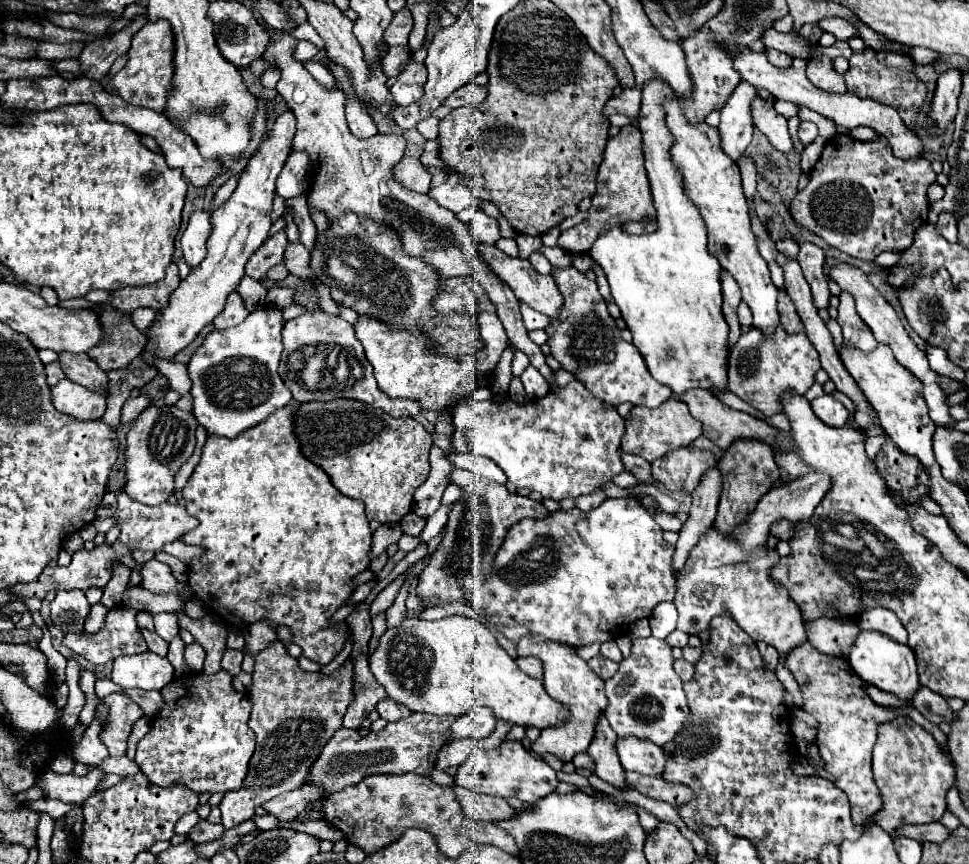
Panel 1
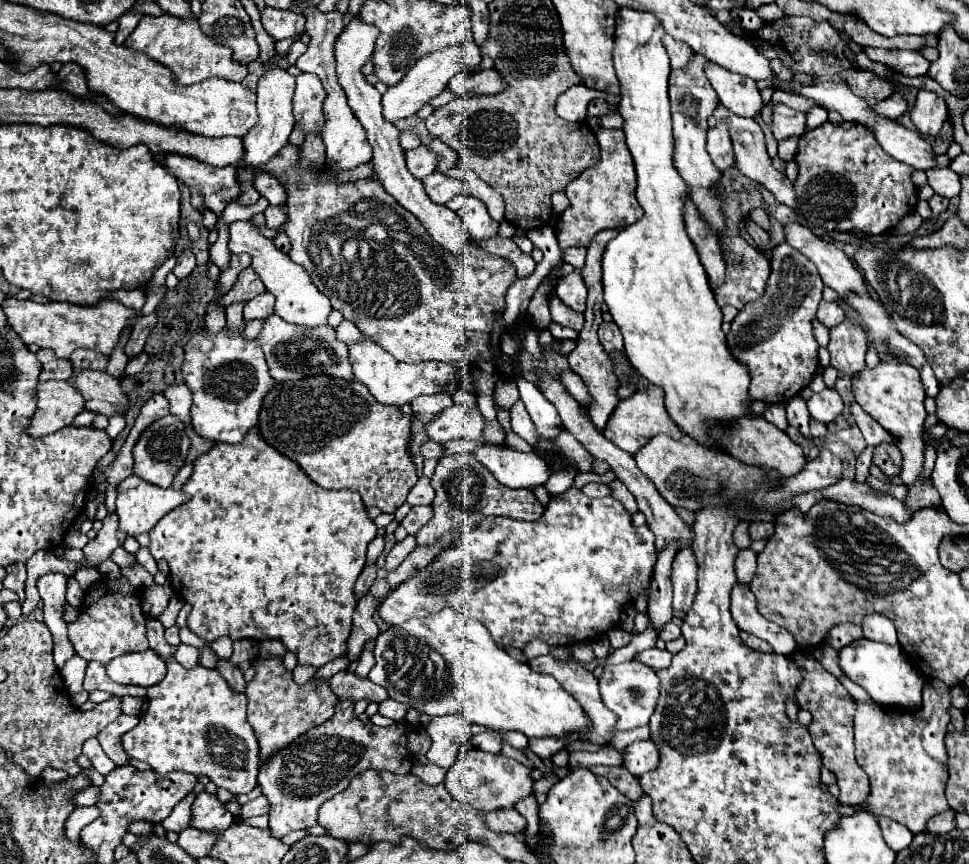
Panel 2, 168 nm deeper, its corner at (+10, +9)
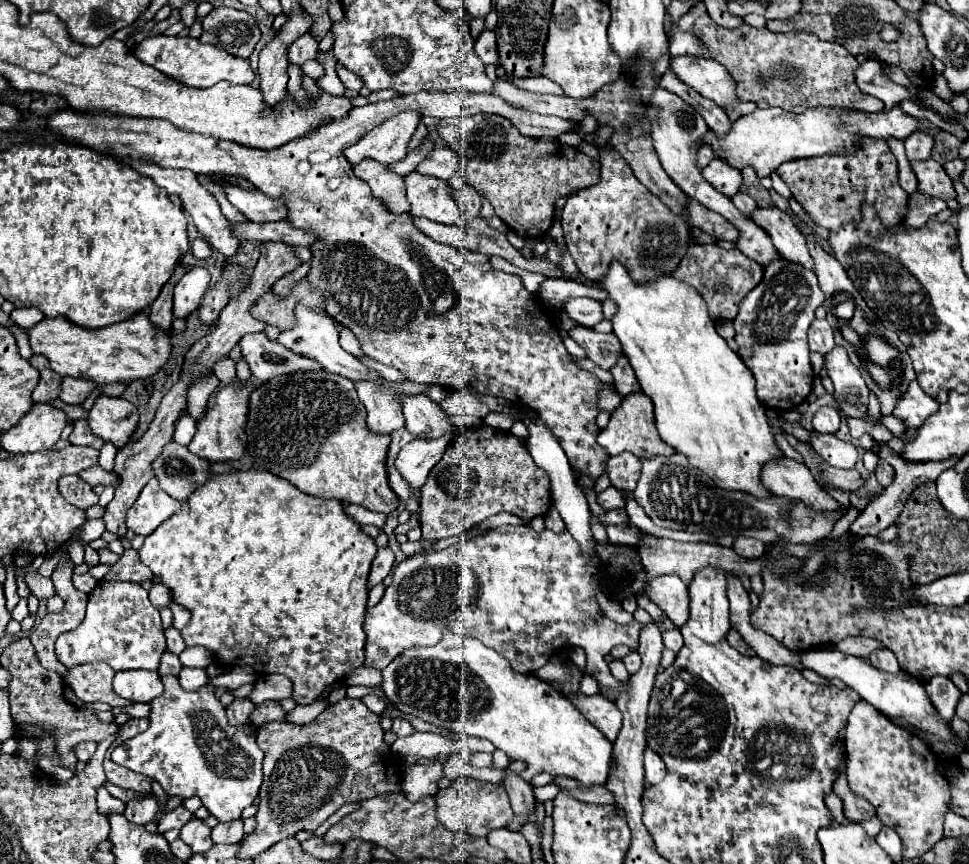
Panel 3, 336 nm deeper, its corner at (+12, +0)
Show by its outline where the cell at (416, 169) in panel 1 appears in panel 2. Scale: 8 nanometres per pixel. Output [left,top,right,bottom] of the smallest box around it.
[404,145,436,179]

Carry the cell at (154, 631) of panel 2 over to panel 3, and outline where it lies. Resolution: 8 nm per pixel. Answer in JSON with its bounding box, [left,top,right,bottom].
[160,652,182,676]

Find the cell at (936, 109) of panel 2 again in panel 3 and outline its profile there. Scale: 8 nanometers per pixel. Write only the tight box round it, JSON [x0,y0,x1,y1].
[904,132,934,162]

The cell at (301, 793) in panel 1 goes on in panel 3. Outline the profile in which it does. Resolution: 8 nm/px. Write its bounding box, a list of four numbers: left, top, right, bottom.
[212,820,244,844]

